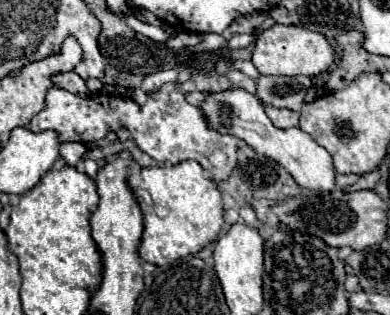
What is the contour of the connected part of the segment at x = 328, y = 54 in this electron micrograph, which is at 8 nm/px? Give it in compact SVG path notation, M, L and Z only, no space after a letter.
M272 25L268 27L258 39L252 53L252 63L260 71L260 75L320 75L328 71L328 67L334 63L334 47L332 43L316 31L310 31L300 25Z

